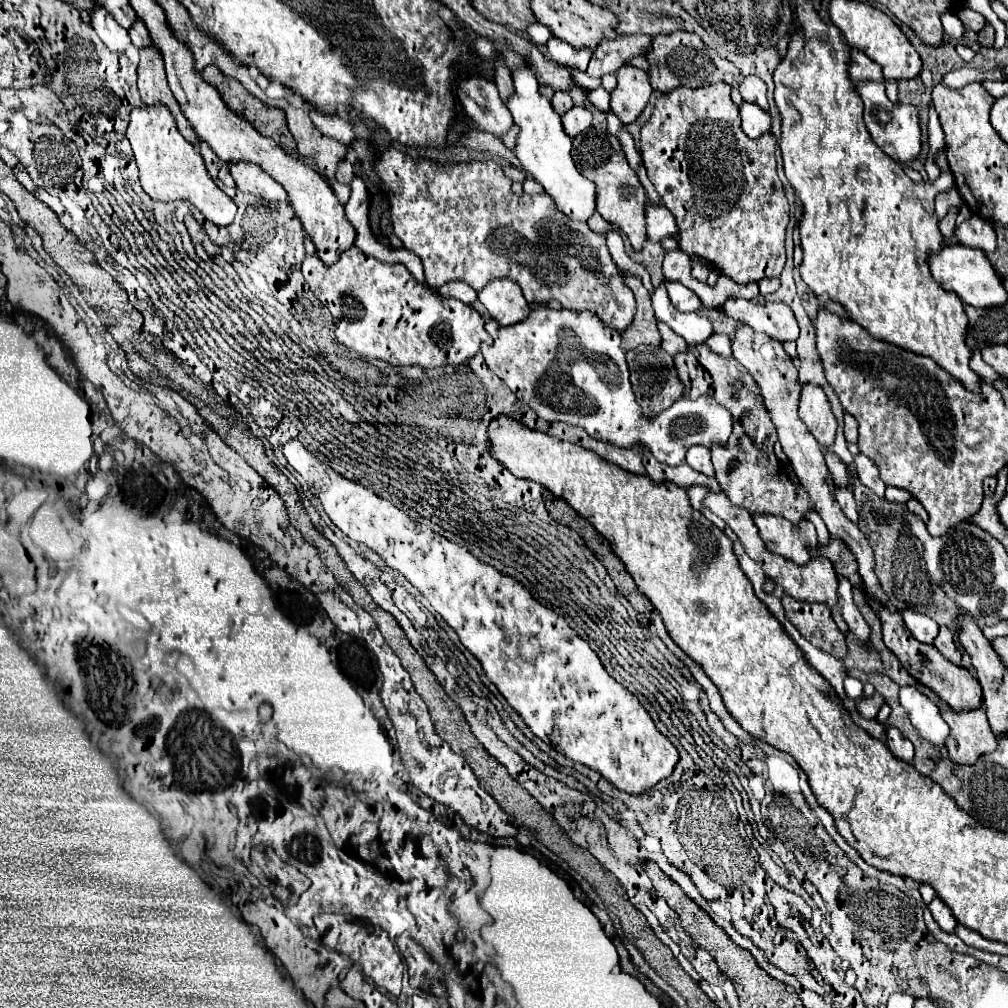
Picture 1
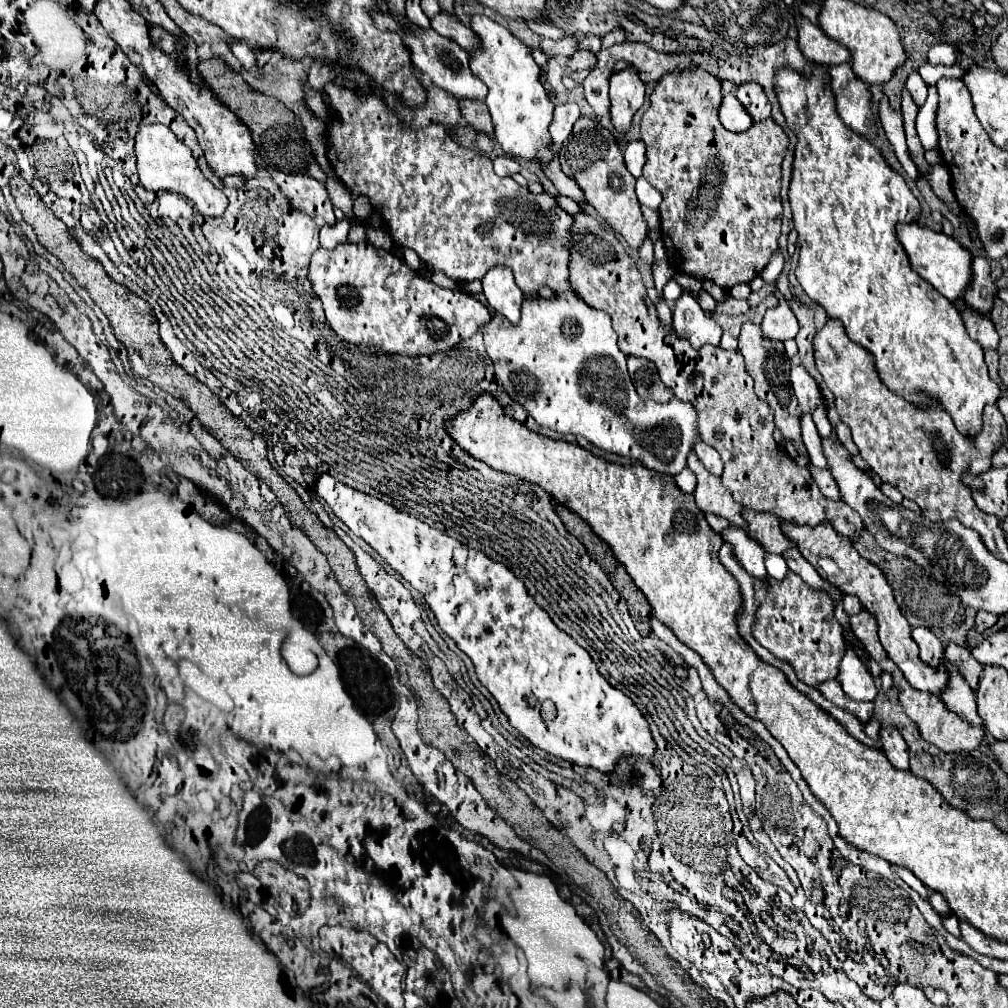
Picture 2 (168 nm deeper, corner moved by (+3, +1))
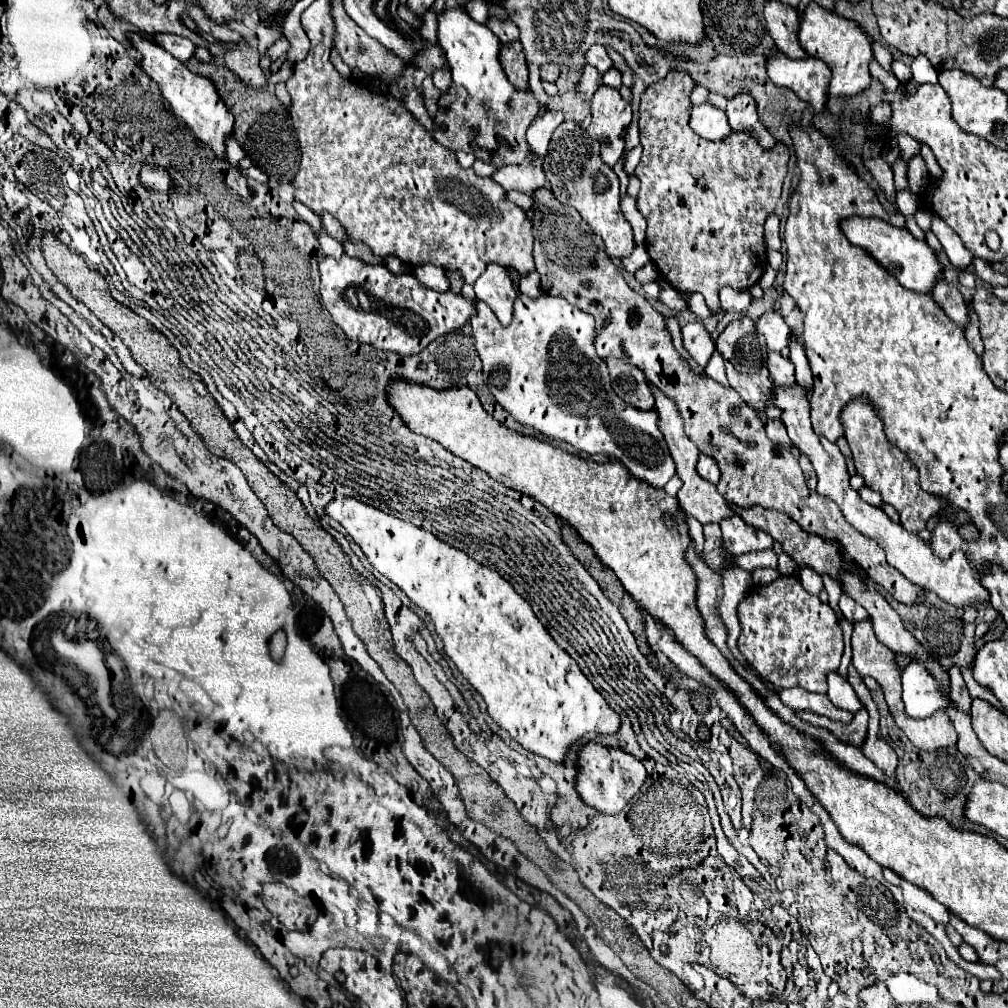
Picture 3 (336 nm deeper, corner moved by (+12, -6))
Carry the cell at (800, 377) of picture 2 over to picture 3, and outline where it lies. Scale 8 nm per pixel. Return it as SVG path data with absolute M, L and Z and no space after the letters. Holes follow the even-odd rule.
M768 351L768 371L778 385L794 385L794 365L790 359L782 357L778 351Z

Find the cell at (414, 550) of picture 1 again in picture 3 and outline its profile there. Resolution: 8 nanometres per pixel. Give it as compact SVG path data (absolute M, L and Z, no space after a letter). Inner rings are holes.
M352 497L330 501L326 515L336 519L350 533L350 537L358 543L358 547L364 551L370 565L378 573L388 577L398 589L406 593L412 603L416 603L432 617L436 633L444 641L446 655L456 663L470 685L482 695L488 707L488 715L524 749L560 763L564 761L564 755L570 749L572 741L576 741L578 737L586 733L608 735L618 731L620 715L608 707L604 697L584 677L576 661L550 637L528 601L522 599L514 591L514 587L496 571L472 561L466 553L452 549L448 543L436 539L426 529L386 515Z

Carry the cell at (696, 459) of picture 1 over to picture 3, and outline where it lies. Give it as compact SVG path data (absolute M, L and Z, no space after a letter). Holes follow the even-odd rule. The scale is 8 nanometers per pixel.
M702 453L700 459L698 459L696 471L698 471L698 475L700 475L702 479L706 479L706 481L710 481L710 483L718 483L718 481L720 481L720 469L718 469L716 461L714 461L712 457L704 455L704 453Z

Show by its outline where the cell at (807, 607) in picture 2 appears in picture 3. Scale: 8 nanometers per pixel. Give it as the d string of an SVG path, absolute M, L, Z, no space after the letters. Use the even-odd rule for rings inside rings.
M780 575L770 585L754 585L738 603L738 619L738 649L762 679L776 689L802 687L826 693L826 675L840 667L842 629L834 609L818 595L810 595L798 577Z

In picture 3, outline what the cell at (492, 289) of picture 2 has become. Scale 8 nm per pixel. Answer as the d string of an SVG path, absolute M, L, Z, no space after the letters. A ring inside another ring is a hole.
M488 263L488 269L484 269L484 273L476 279L474 291L478 299L490 305L502 325L508 325L512 321L516 289L508 271L502 265Z

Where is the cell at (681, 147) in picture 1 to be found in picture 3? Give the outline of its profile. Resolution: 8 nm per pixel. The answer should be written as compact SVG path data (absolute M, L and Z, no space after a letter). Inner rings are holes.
M672 71L642 93L640 143L644 153L634 171L642 183L636 207L648 223L646 251L660 275L680 293L702 293L712 315L720 315L724 311L718 299L720 287L730 285L734 289L750 289L766 269L764 221L780 199L790 155L788 147L782 143L764 151L758 141L746 133L730 133L728 139L718 143L698 137L688 125L692 111L690 93L694 85L696 83L688 73Z

